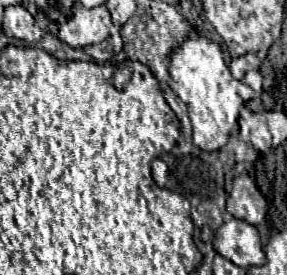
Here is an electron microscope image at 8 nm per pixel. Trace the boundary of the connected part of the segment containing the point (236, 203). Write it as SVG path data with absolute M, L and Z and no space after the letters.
M236 177L228 195L226 211L250 225L258 225L266 217L266 199L250 177Z

